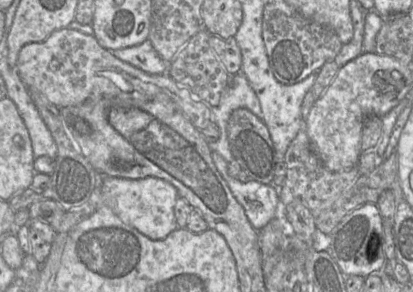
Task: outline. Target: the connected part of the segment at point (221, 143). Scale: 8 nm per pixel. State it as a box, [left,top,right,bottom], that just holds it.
[209,72,263,163]

